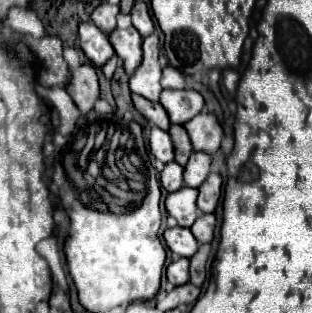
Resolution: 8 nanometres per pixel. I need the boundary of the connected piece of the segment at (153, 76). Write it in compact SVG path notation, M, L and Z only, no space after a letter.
M152 32L150 36L144 38L142 50L144 50L144 58L142 58L140 66L134 70L134 74L130 76L130 92L156 102L162 92L162 86L160 86L162 66L158 62L160 48L158 48L158 34L156 32Z

